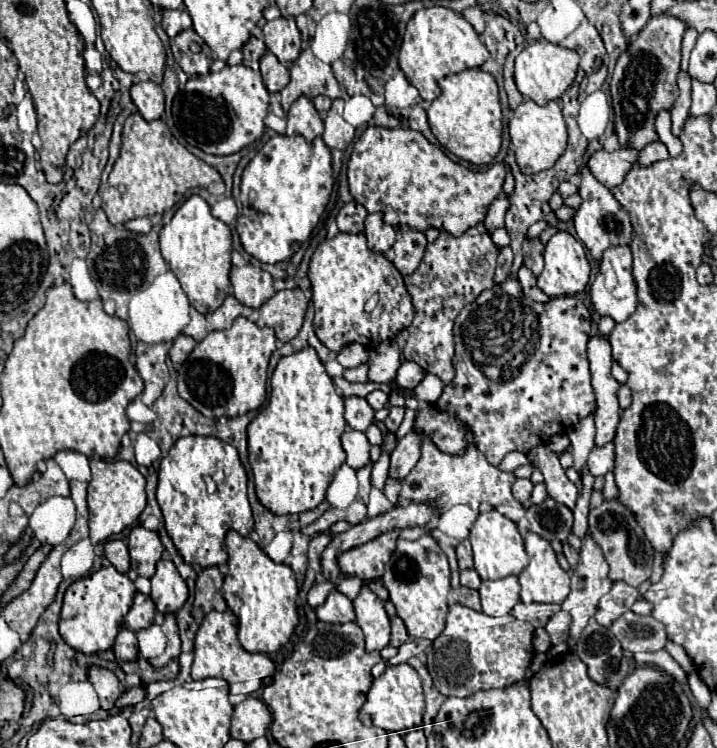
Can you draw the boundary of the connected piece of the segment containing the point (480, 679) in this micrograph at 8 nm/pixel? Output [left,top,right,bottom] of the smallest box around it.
[428,604,534,696]

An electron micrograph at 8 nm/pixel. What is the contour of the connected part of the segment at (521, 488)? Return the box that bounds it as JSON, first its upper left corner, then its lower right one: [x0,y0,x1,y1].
[512,478,534,502]

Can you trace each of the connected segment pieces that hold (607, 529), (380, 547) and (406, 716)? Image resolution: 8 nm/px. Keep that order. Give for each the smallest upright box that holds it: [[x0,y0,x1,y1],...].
[[588,498,654,586],[338,530,398,580],[362,664,424,732]]

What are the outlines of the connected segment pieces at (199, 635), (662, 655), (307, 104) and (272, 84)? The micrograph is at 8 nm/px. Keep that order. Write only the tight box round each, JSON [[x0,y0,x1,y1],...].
[[192,610,274,693],[634,650,688,682],[286,96,324,142],[260,52,290,92]]

